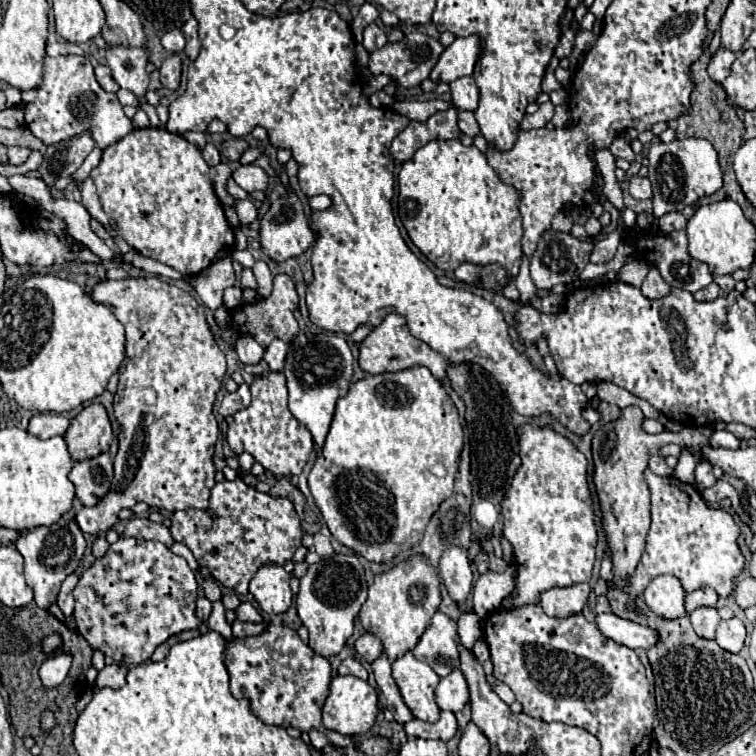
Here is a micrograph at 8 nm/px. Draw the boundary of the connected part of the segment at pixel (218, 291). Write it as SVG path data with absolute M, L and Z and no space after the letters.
M226 256L206 268L202 274L190 280L190 286L200 294L200 300L210 308L216 310L222 306L222 294L228 286L236 284L236 274L232 270L232 260Z

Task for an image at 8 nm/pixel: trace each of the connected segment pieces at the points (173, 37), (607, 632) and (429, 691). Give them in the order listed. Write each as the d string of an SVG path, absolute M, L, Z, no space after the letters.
M180 30L166 32L160 42L162 42L162 48L166 52L172 52L172 54L180 54L184 50L184 44L186 44L186 40L184 40L184 36L182 36Z
M598 614L596 626L604 636L608 636L614 642L624 644L628 648L634 648L634 650L636 648L648 650L658 642L658 634L652 628L624 620L616 614Z
M406 652L392 662L392 674L414 718L430 724L436 722L440 716L440 708L434 702L434 688L440 680L436 672L428 664L416 660L412 652Z

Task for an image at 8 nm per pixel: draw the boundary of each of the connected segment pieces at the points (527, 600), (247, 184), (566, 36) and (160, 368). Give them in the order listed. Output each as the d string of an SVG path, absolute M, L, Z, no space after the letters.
M522 424L520 426L520 440L518 440L518 454L520 454L520 468L518 472L514 474L514 480L510 482L510 488L506 490L506 496L502 498L502 516L504 516L504 536L506 540L512 544L514 548L514 568L516 568L516 576L514 576L514 590L516 590L516 596L512 598L506 598L500 606L510 610L510 608L520 608L520 606L526 606L526 604L540 604L540 594L554 588L554 586L570 586L570 584L578 584L578 582L588 582L590 576L592 576L592 566L594 566L594 560L596 560L596 540L598 540L598 532L596 532L596 522L594 522L594 506L592 506L592 496L590 496L590 488L588 488L588 480L586 480L586 456L572 444L572 440L568 440L566 436L554 432L554 428L538 428L538 426L532 426L532 424Z
M248 164L248 166L238 166L232 172L232 178L236 180L236 184L240 188L244 188L246 192L254 192L254 190L266 190L268 188L268 176L260 166Z
M566 30L564 34L562 34L562 38L560 38L560 44L558 44L558 48L556 48L556 56L558 58L564 58L564 56L570 56L570 50L572 50L572 44L574 44L574 34L570 32L570 30Z
M150 276L150 278L126 278L126 280L104 280L104 282L98 282L92 288L90 298L94 302L98 302L98 304L110 304L110 308L116 314L116 318L124 324L124 328L126 328L126 360L122 362L122 368L120 368L120 384L118 384L118 392L114 396L114 416L116 416L116 420L120 424L120 434L118 434L120 448L118 448L118 454L114 458L112 492L104 500L100 500L98 506L94 506L94 508L82 508L76 514L78 526L82 528L82 532L88 532L88 534L106 532L108 528L112 528L116 524L118 512L122 508L132 508L136 502L146 502L150 508L166 510L166 512L190 510L190 508L202 508L202 510L206 510L209 506L210 490L216 484L216 480L214 480L216 468L214 468L212 456L214 456L214 446L216 446L216 440L218 440L218 422L214 418L212 408L214 408L214 402L216 402L216 394L218 394L218 390L222 386L222 378L226 374L226 358L220 352L218 342L214 340L214 334L210 332L210 326L206 322L206 316L204 316L202 306L194 300L194 296L190 292L186 292L186 290L182 290L182 288L170 284L170 282L164 282L158 276Z

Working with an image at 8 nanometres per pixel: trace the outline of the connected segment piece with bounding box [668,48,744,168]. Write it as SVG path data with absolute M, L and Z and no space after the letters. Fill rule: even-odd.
M706 48L706 52L700 56L698 62L692 64L692 80L696 84L696 90L692 92L692 108L680 116L668 122L668 127L672 128L676 132L676 138L682 140L686 136L694 136L694 138L704 138L708 140L710 144L714 144L716 152L718 152L718 160L720 160L720 166L722 168L730 168L732 160L734 158L734 152L738 150L738 146L742 144L742 134L744 134L744 122L738 118L736 114L736 108L728 102L726 98L726 92L708 78L708 72L706 72L706 66L708 66L708 60L710 60L710 52ZM722 160L726 160L726 164L722 164Z

